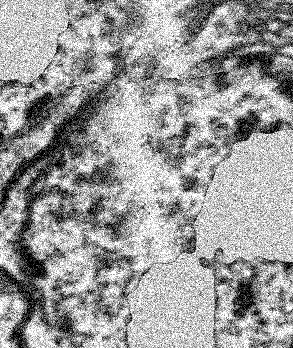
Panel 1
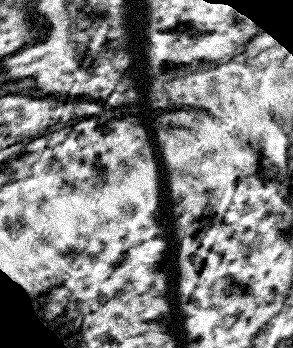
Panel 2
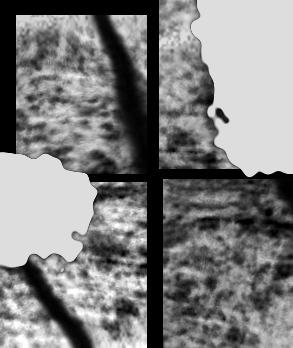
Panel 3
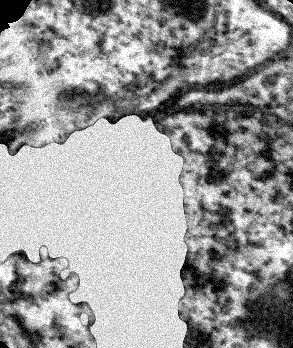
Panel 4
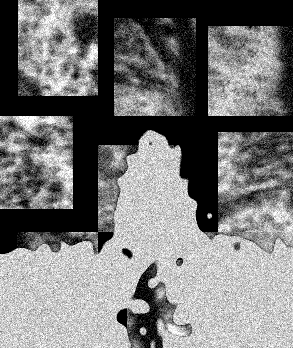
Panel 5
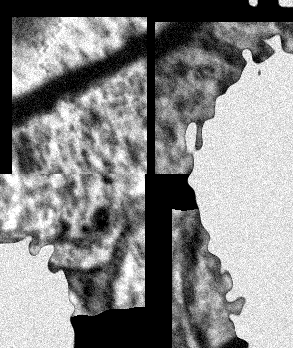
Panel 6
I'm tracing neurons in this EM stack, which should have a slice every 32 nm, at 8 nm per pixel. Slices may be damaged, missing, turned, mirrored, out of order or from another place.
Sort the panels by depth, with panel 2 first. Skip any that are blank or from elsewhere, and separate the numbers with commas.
2, 1, 5, 6, 3, 4

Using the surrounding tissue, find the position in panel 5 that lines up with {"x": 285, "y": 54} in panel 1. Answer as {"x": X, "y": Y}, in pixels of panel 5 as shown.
{"x": 276, "y": 186}

